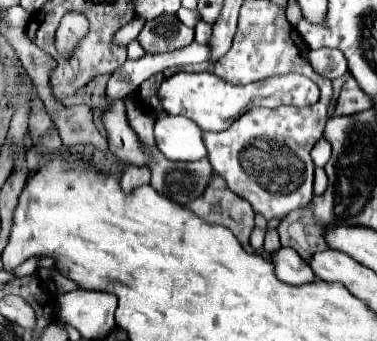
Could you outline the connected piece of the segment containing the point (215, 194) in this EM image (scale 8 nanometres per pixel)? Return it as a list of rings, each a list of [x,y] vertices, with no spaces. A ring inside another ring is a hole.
[[[213,174],[207,190],[185,206],[207,222],[213,222],[215,218],[217,224],[227,226],[241,244],[249,242],[249,234],[255,228],[253,224],[255,212],[247,200],[243,200],[241,196],[237,196],[227,188],[221,176]],[[213,204],[215,204],[215,212],[211,210]]]

